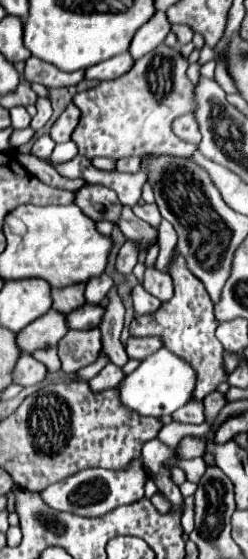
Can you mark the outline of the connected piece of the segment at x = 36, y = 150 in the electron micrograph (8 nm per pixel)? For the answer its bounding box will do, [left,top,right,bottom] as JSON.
[31,135,55,161]

